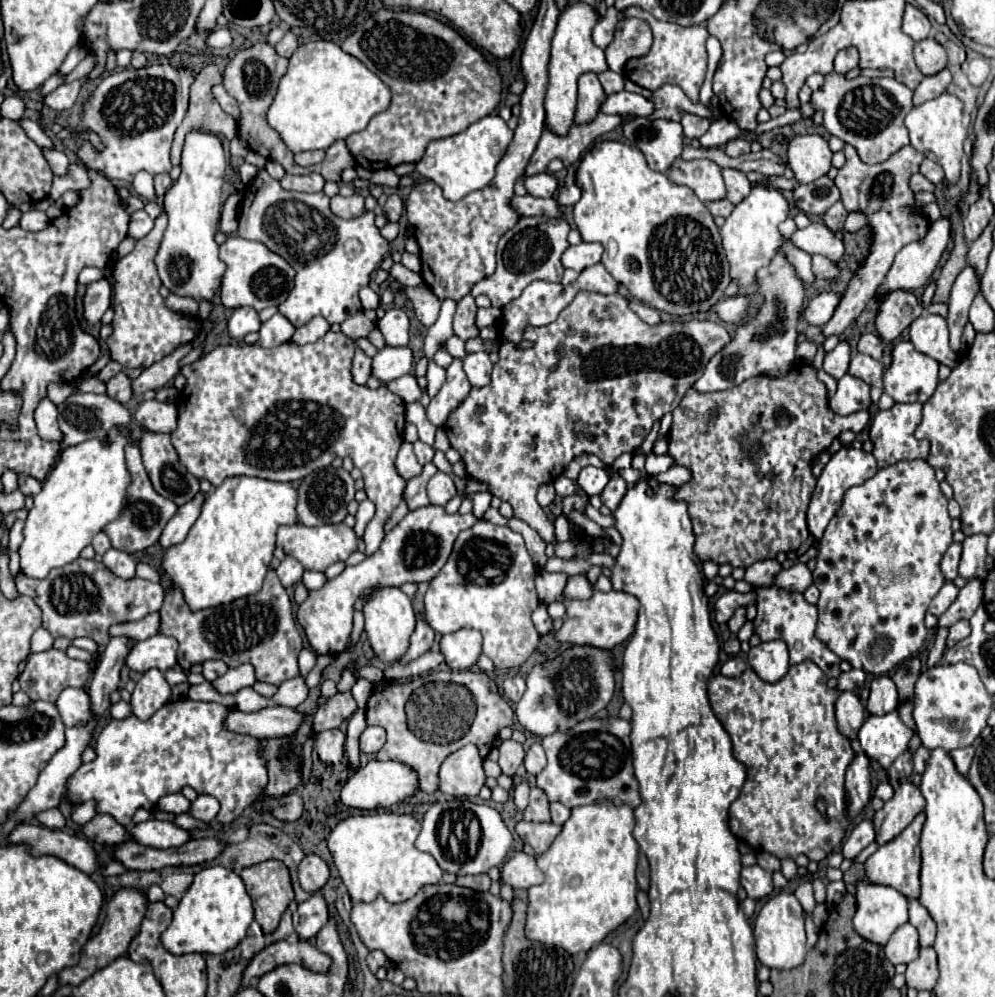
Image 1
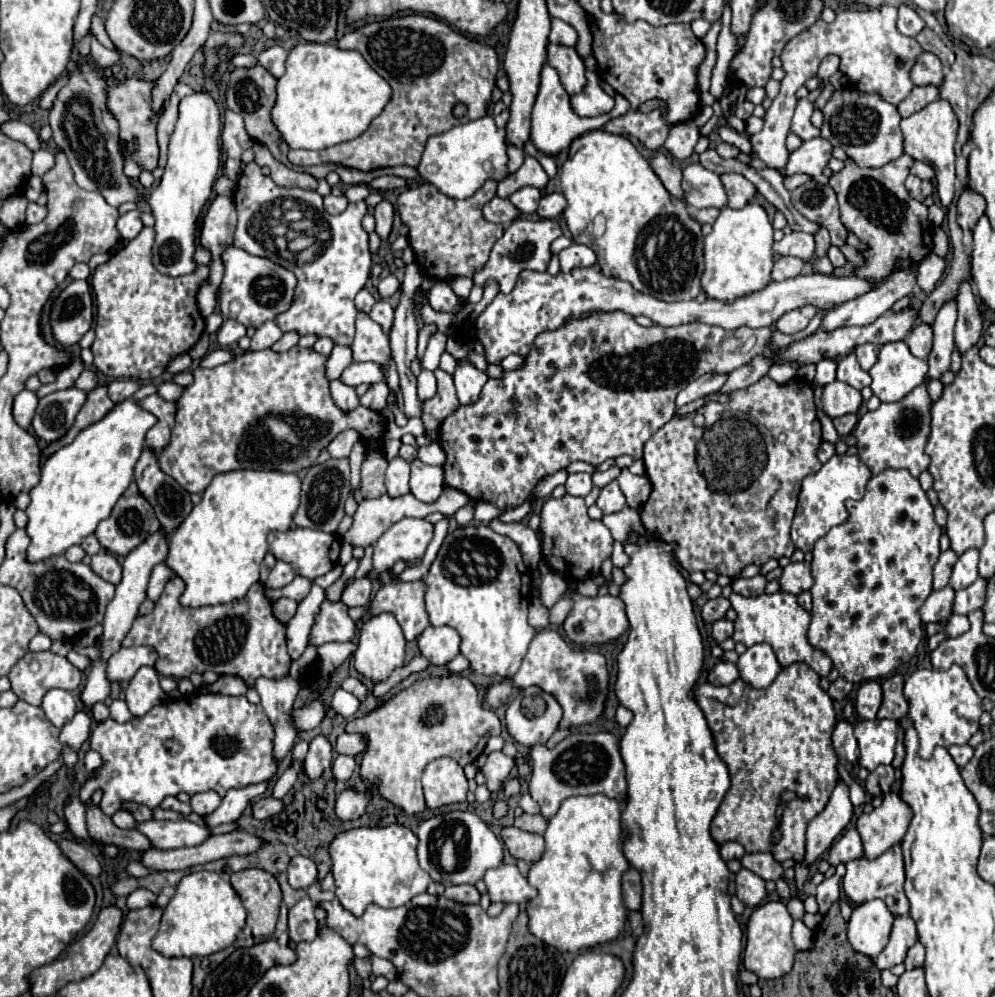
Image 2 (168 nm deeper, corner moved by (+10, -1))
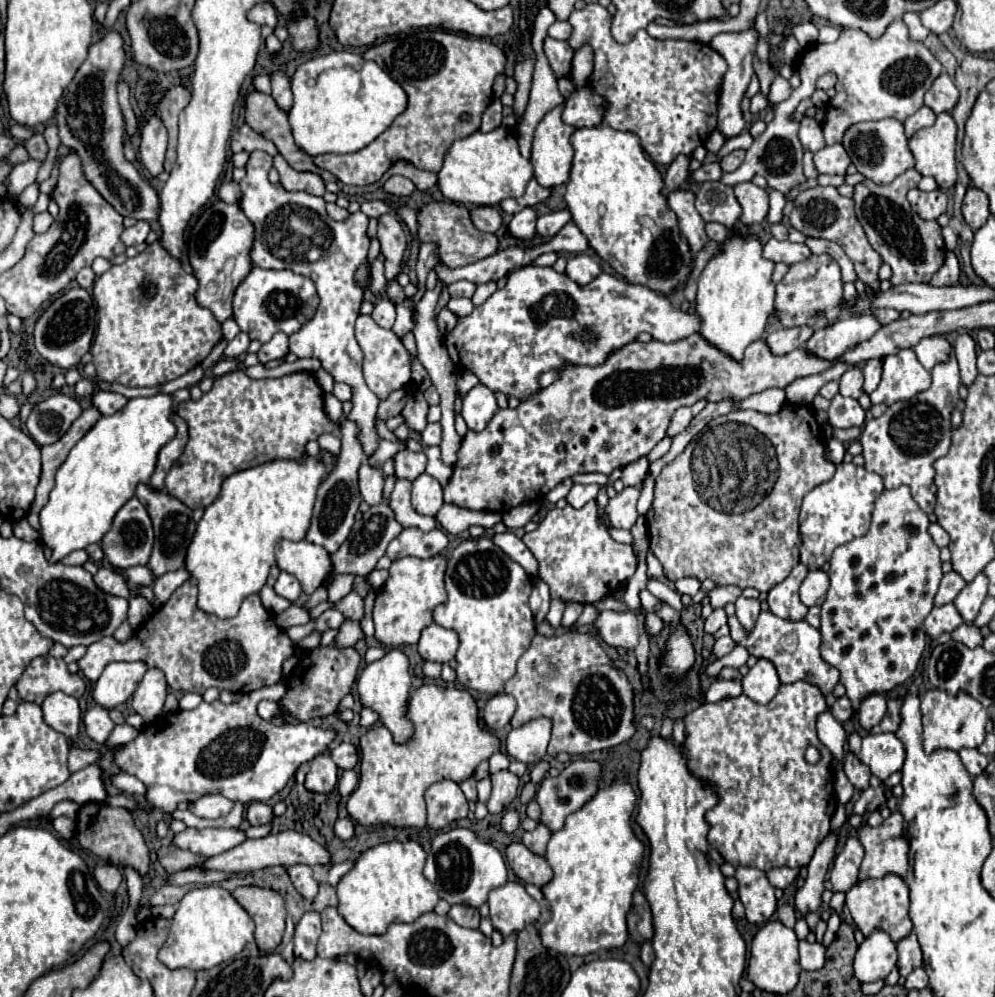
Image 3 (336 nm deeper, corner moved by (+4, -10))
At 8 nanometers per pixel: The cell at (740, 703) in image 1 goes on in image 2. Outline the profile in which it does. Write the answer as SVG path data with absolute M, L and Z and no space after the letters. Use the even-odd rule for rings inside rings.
M791 664L783 668L779 676L773 680L769 688L757 690L745 684L741 678L729 686L713 686L703 684L695 688L695 702L701 708L707 726L713 734L715 750L719 758L727 764L731 786L711 822L711 836L717 844L735 840L739 842L747 854L753 852L769 852L777 862L793 858L801 862L805 856L805 830L807 824L825 808L833 788L839 782L837 772L837 754L831 744L831 734L837 722L833 700L819 686L819 676L807 664ZM783 790L795 792L795 800L791 800L783 810L783 820L777 818L777 796ZM779 830L781 838L773 842L773 832Z

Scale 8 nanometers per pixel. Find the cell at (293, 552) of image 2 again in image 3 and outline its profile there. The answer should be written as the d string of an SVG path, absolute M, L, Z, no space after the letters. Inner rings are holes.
M279 541L277 545L279 569L295 575L305 593L313 593L331 575L331 555L323 545L309 541Z

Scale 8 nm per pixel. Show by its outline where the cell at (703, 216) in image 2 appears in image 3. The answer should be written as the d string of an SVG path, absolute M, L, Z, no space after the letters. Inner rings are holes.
M707 223L705 225L705 231L709 235L709 239L721 243L725 237L727 237L727 227L725 225L719 225L719 223Z

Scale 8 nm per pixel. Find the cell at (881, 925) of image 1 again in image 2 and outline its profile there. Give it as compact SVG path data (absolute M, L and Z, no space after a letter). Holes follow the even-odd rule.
M871 900L853 910L853 916L849 920L849 944L855 952L865 954L869 958L875 958L889 942L889 932L893 926L893 914L885 908L883 900Z

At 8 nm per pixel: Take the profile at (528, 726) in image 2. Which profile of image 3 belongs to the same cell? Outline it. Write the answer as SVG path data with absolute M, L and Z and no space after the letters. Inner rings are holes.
M537 717L507 735L507 753L523 763L537 763L545 759L547 745L551 739L551 721L547 717Z

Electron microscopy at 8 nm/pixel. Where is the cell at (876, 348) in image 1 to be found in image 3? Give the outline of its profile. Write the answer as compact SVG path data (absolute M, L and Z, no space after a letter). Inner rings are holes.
M869 359L869 361L865 363L865 367L863 367L863 373L865 373L865 385L863 385L863 389L865 389L867 393L871 393L871 391L879 385L879 381L881 381L883 361L881 361L881 359Z

